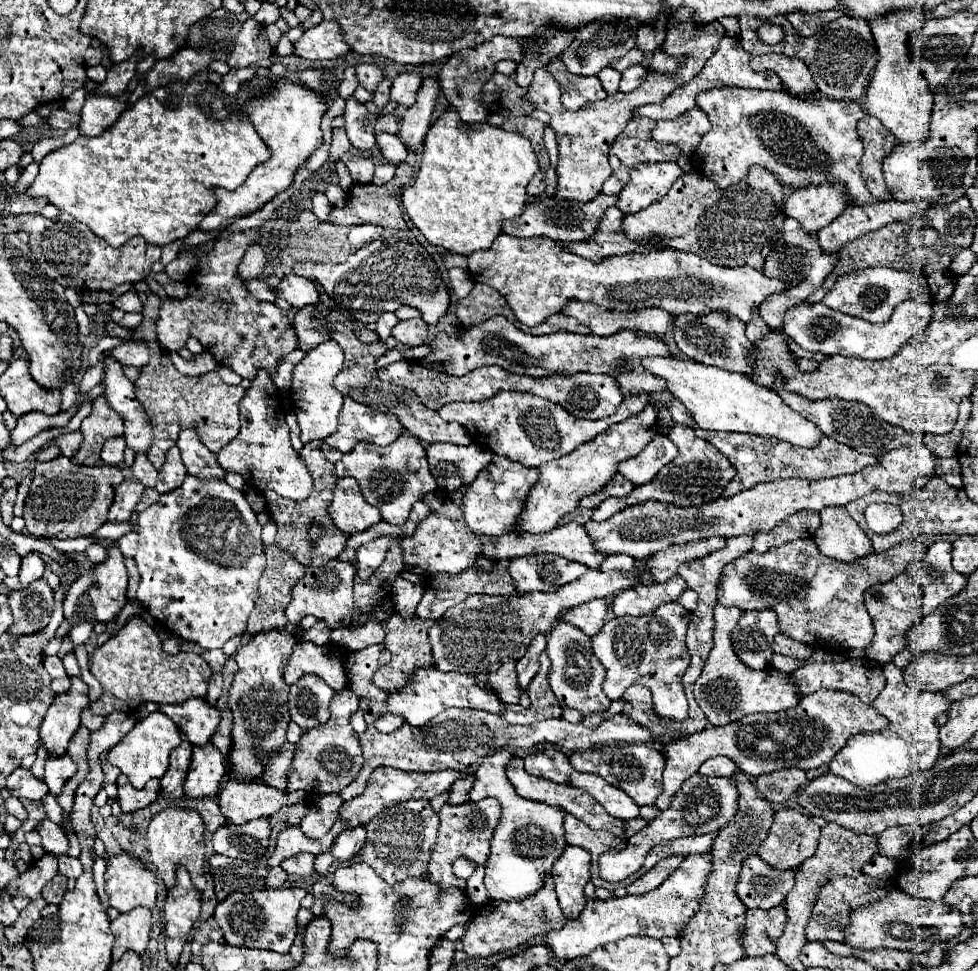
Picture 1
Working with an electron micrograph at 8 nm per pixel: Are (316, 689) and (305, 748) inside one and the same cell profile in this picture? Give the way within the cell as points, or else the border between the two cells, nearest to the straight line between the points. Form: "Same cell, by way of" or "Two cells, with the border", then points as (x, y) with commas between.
Two cells, with the border (303, 732), (319, 727), (328, 721), (331, 715), (330, 703), (337, 692)

